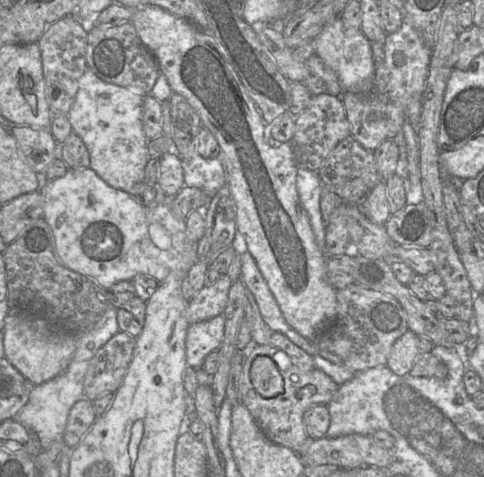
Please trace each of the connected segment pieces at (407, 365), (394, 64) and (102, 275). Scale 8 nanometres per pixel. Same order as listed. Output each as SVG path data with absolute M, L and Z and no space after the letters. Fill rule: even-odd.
M407 330L393 344L386 365L393 373L406 375L412 369L419 353L417 335Z
M403 15L401 27L387 34L384 42L384 61L375 69L372 89L367 93L343 92L341 99L350 123L350 134L365 149L373 151L387 139L393 139L406 122L407 104L412 98L421 98L426 87L432 49L425 45L418 31Z
M69 167L63 176L43 180L39 191L44 200L43 218L52 229L61 262L106 290L121 280L132 280L140 273L148 274L160 283L171 272L187 273L197 261L197 244L188 236L186 219L172 212L170 198L161 196L154 206L143 206L130 193L107 184L90 167Z

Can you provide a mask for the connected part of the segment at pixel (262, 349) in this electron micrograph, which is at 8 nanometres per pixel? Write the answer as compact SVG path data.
M251 344L251 346L249 347L248 350L241 350L241 351L246 351L246 354L245 354L245 358L244 358L244 361L243 361L242 373L241 373L241 377L240 377L240 381L239 381L239 401L248 409L248 411L250 412L252 417L254 418L254 420L257 423L257 425L259 426L259 428L263 431L263 433L266 435L266 437L270 441L272 441L273 443L275 443L277 445L282 445L284 447L288 447L289 449L291 449L292 451L297 453L297 451L305 444L305 442L309 438L308 435L305 432L305 429L304 429L304 422L303 422L303 414L304 414L304 412L309 407L312 407L314 405L328 405L328 403L331 401L331 399L333 398L334 394L338 390L339 385L330 376L328 376L327 374L322 372L317 367L314 368L314 369L311 369L311 370L302 370L296 364L291 363L290 367L286 371L280 371L281 376L283 377L283 380L284 380L284 391L283 391L283 393L277 395L276 397L272 397L272 398L264 398L264 397L262 397L259 393L257 393L257 391L254 389L254 387L252 385L251 379L250 379L251 364L254 361L254 359L256 357L258 357L258 356L268 356L268 357L273 359L273 357L275 356L275 354L279 350L280 349L278 349L275 346L272 346L272 345L258 345L258 344Z

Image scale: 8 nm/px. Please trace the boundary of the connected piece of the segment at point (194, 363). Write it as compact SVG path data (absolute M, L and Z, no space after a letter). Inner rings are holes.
M223 314L190 324L186 335L186 361L194 369L201 368L206 356L217 351L224 340Z

